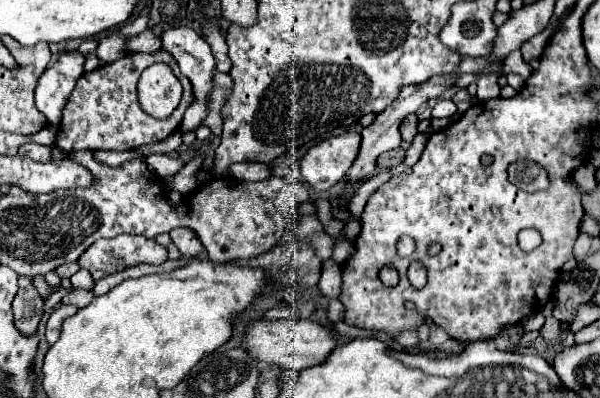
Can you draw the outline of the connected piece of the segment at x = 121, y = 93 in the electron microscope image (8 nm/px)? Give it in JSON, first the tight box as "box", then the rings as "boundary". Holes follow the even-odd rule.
{"box":[56,49,192,153],"boundary":[[[158,49],[156,53],[126,53],[114,63],[102,65],[96,71],[84,73],[68,99],[68,103],[62,109],[62,121],[60,121],[60,133],[56,133],[56,145],[64,151],[78,153],[78,151],[98,151],[98,149],[110,149],[110,151],[128,151],[138,149],[142,145],[158,143],[170,137],[182,123],[186,107],[192,103],[192,87],[190,81],[180,73],[176,59],[164,49]],[[154,63],[166,63],[174,71],[174,75],[180,79],[184,93],[180,105],[172,111],[166,119],[156,119],[148,115],[136,97],[136,85],[140,73],[154,65]]]}

